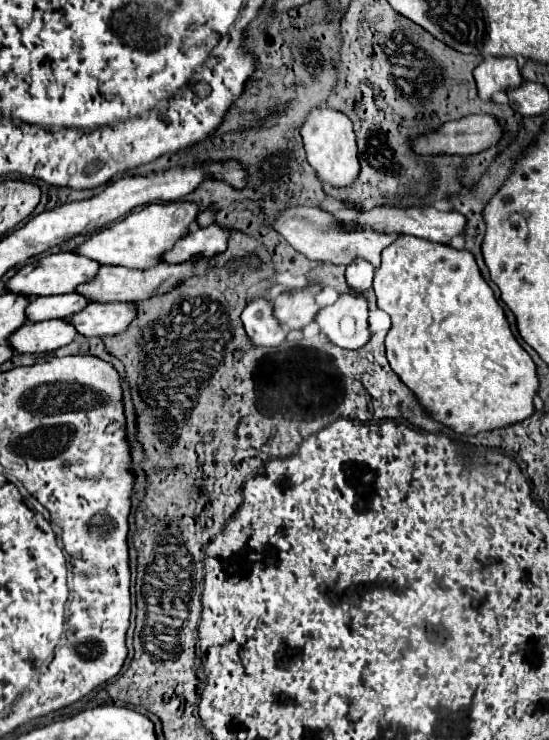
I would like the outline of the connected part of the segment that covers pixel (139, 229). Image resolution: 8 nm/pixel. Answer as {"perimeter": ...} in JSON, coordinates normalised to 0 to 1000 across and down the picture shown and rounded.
{"perimeter":[[[275,274],[257,285],[239,288],[235,293],[206,301],[202,307],[184,309],[180,315],[166,318],[151,326],[133,342],[162,347],[166,353],[180,353],[180,358],[217,358],[231,364],[275,364],[293,355],[293,345],[311,336],[344,309],[348,301],[359,296],[359,277],[355,274]]]}

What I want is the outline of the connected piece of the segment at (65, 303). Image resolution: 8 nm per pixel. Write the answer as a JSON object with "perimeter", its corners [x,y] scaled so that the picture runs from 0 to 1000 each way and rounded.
{"perimeter":[[[144,396],[126,399],[93,399],[93,401],[60,401],[49,412],[49,434],[89,434],[89,431],[122,431],[126,426],[151,418],[162,407]]]}

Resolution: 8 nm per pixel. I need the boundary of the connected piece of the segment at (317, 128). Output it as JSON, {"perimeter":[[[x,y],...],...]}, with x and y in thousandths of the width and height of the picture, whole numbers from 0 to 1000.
{"perimeter":[[[603,145],[566,147],[548,172],[548,185],[559,204],[559,218],[574,228],[585,245],[596,245],[610,253],[628,253],[650,242],[650,234],[654,234],[650,196],[647,196],[647,180],[639,174],[639,164],[632,155]]]}

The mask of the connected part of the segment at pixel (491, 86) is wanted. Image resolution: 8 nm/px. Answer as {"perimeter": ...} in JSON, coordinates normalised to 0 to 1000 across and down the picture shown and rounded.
{"perimeter":[[[894,77],[883,80],[865,93],[865,109],[872,120],[876,134],[894,134],[902,123],[916,123],[923,118],[942,118],[953,107],[942,91],[942,82],[934,77]]]}

